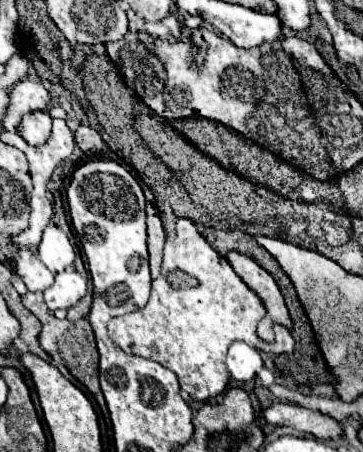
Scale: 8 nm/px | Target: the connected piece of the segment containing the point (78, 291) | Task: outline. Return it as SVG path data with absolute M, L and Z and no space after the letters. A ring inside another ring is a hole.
M74 268L56 274L54 284L44 292L44 302L50 310L74 306L88 290L88 280L80 276Z

